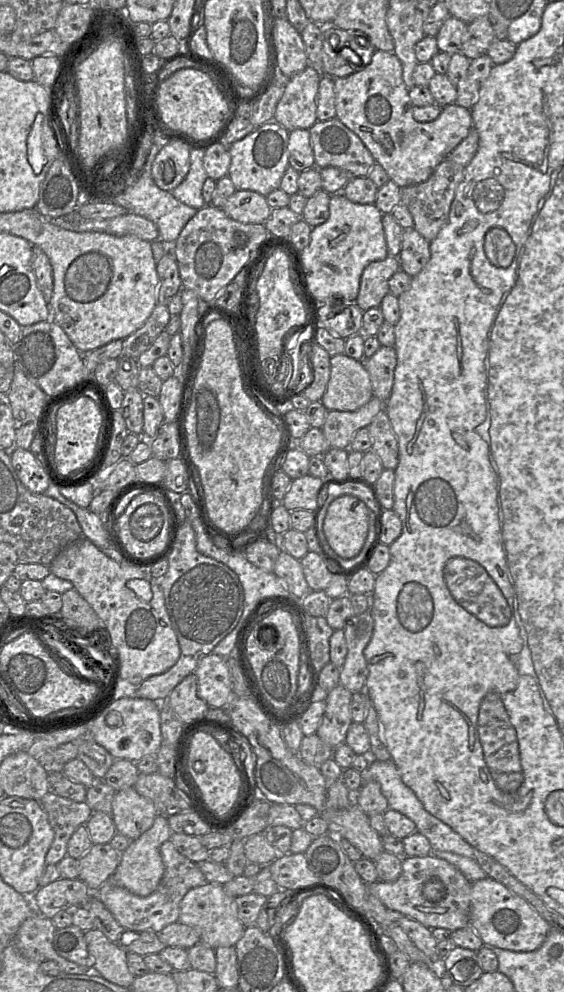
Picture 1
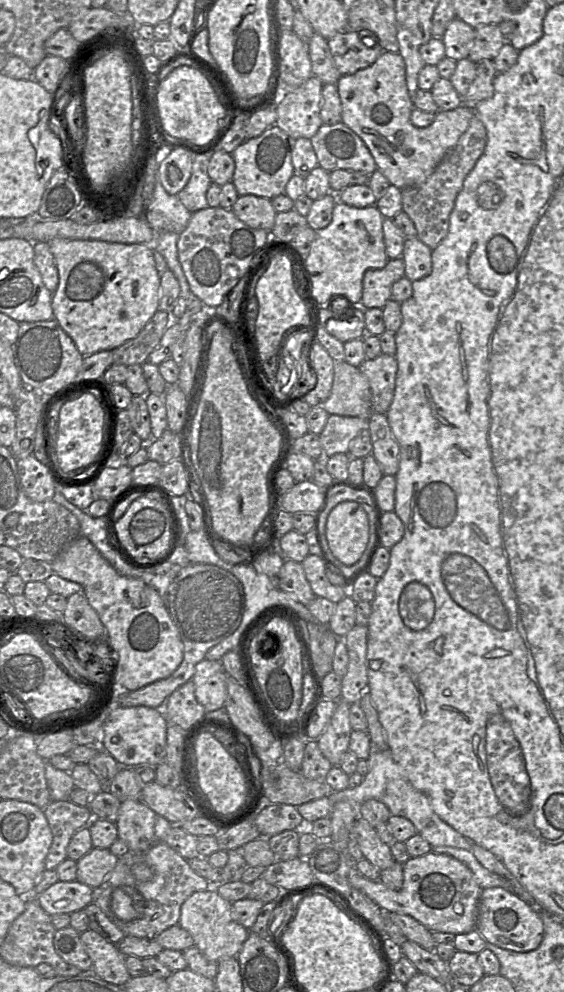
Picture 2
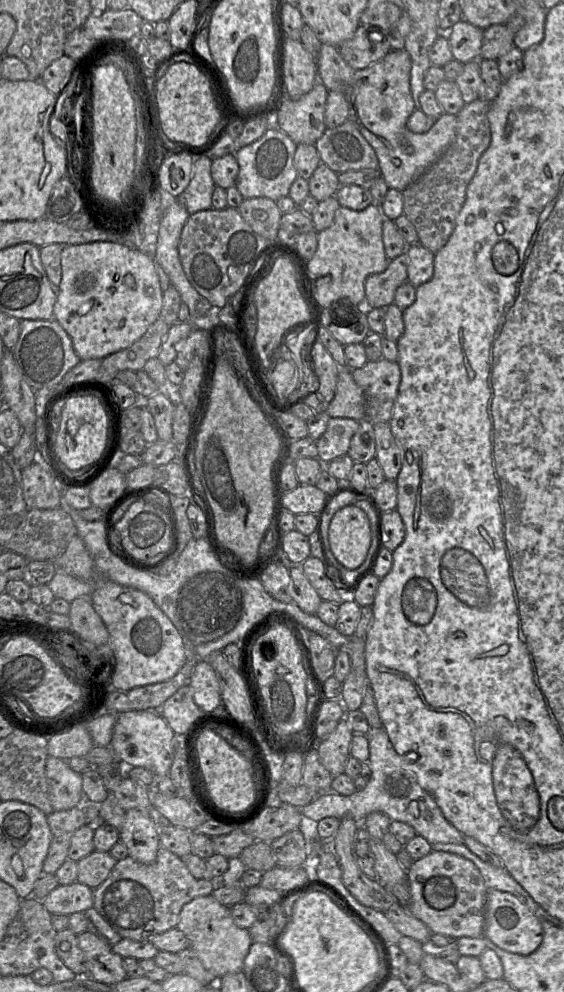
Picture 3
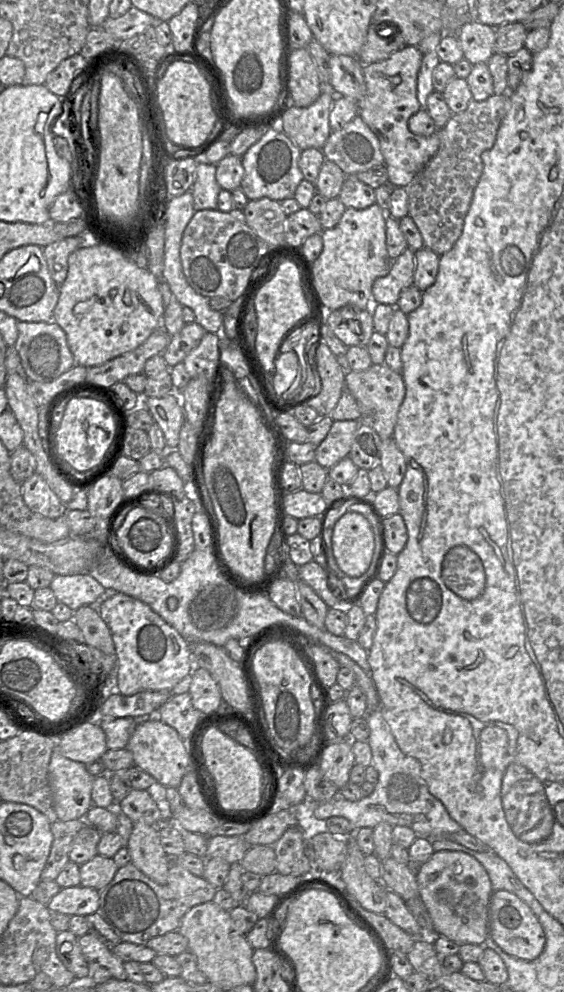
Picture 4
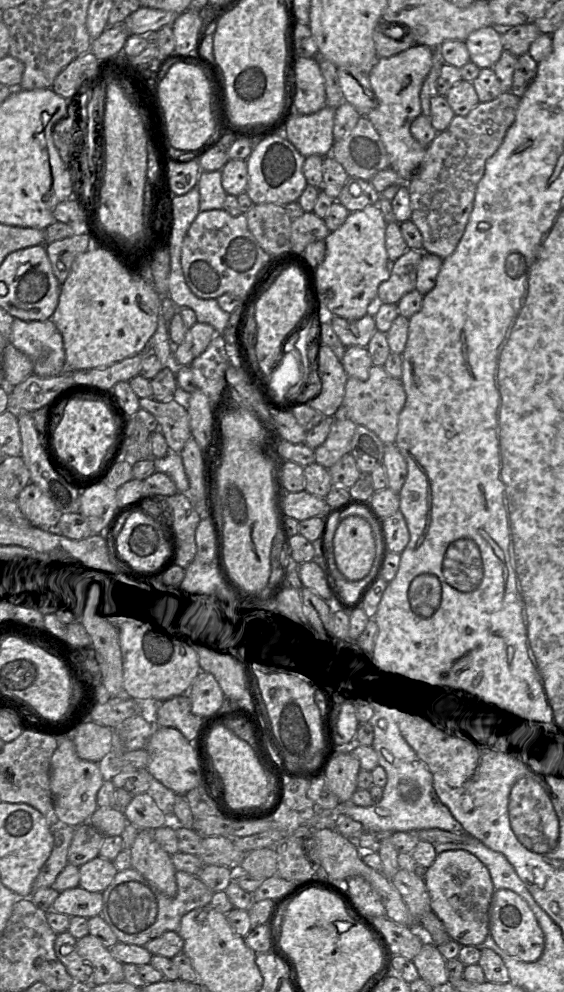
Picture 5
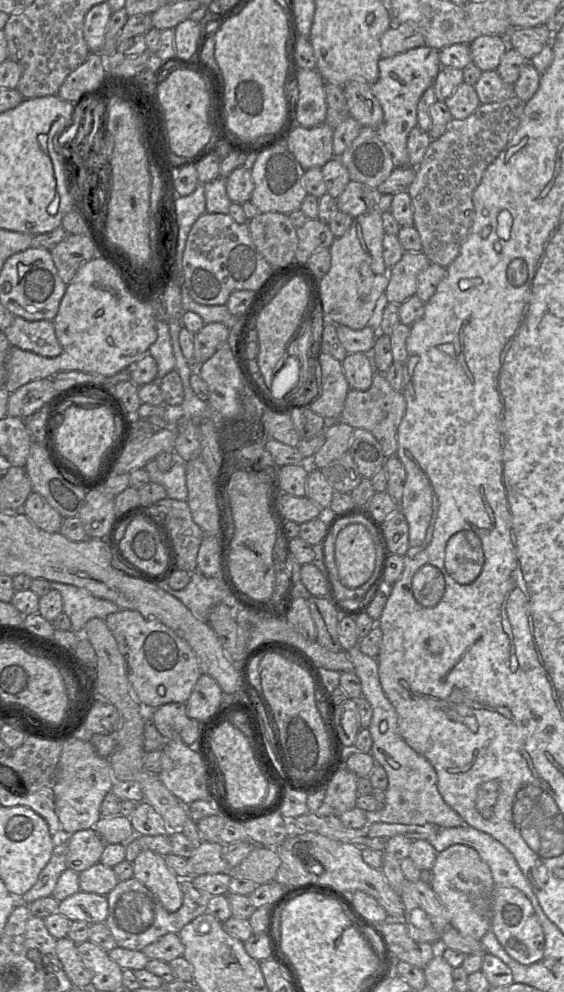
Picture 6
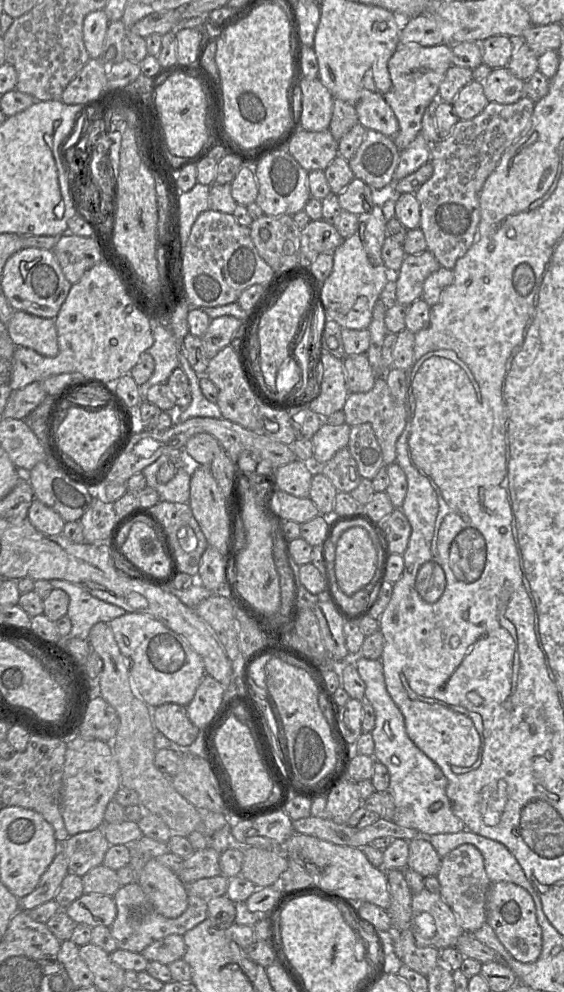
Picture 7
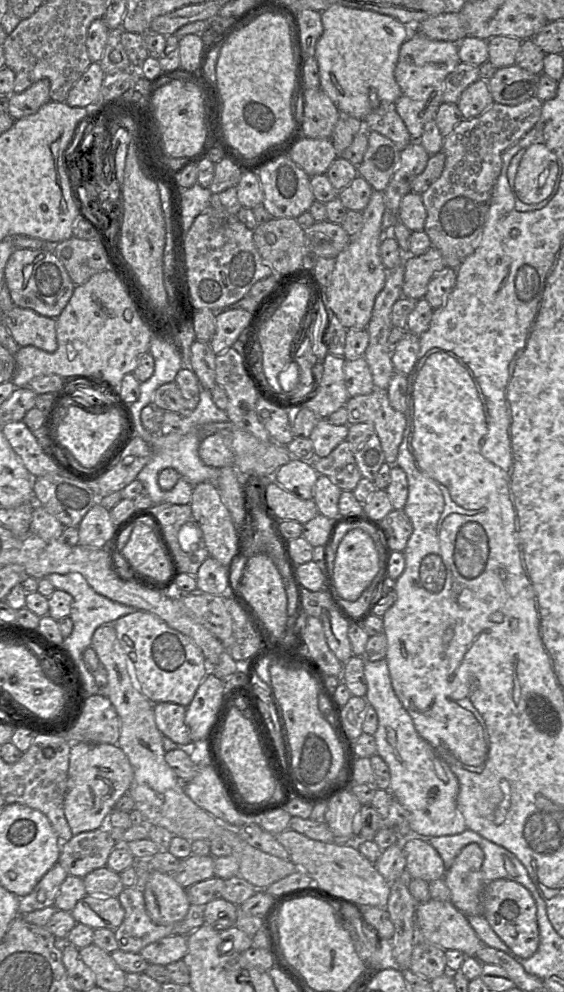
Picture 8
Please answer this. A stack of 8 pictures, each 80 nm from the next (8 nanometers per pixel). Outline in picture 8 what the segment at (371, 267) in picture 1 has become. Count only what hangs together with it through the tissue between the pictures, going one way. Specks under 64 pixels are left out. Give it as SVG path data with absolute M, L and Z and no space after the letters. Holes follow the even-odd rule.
M430 247L419 256L404 256L402 297L415 300L424 298L431 278L446 268L441 252Z

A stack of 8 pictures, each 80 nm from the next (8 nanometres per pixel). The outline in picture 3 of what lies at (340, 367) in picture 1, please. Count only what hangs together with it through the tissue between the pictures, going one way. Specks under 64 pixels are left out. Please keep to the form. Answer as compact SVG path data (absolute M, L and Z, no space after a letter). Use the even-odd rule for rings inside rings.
M340 369L335 396L326 411L330 418L367 420L364 394L352 377L352 370L355 369Z

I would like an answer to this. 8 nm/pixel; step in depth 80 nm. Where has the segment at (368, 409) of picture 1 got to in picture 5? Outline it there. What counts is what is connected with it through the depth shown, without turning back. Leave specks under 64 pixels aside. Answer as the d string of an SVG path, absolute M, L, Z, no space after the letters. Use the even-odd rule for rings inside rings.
M334 419L325 442L314 450L315 462L330 468L351 452L357 425L349 419Z

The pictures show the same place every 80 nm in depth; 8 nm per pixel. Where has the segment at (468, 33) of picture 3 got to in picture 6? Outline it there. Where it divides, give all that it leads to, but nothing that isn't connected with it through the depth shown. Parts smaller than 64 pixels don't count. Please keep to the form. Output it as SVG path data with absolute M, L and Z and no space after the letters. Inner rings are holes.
M482 35L469 44L472 62L481 71L496 70L502 56L509 48L506 37Z

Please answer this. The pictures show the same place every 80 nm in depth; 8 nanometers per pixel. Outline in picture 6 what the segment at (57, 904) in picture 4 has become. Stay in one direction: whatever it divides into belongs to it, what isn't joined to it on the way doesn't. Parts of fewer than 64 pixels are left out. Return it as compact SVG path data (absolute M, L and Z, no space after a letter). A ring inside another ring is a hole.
M80 890L59 902L58 913L72 922L80 920L89 924L105 923L108 915L108 900L104 895Z

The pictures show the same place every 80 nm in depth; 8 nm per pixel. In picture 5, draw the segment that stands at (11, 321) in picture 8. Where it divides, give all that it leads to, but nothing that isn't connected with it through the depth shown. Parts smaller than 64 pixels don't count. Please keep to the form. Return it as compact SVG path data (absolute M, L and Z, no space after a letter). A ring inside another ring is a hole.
M14 318L8 343L26 354L39 377L60 375L66 369L63 338L51 319L24 321Z

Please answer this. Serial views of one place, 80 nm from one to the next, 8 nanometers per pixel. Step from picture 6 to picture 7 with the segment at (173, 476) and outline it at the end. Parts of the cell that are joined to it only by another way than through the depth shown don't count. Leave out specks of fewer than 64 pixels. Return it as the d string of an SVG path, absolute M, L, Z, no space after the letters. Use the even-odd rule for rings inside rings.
M184 449L181 451L164 451L153 463L142 470L147 486L153 488L159 495L160 501L187 503L190 498L190 479L194 470L200 466L190 458ZM166 461L179 464L175 476L167 483L157 480L160 466Z

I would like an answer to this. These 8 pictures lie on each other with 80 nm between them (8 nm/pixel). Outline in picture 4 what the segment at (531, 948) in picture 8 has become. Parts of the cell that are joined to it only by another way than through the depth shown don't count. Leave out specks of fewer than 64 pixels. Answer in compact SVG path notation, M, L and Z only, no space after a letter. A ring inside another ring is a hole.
M493 891L489 912L489 936L506 954L524 961L537 959L545 948L543 928L530 907L507 891Z

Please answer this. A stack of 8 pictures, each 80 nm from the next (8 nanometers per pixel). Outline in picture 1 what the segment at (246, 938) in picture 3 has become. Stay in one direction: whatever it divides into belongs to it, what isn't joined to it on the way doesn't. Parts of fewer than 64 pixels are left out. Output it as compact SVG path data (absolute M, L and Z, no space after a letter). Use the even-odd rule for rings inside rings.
M212 882L192 888L185 894L180 902L178 921L192 927L198 933L200 942L213 949L235 947L245 930L237 914L235 898L225 892L223 885Z

